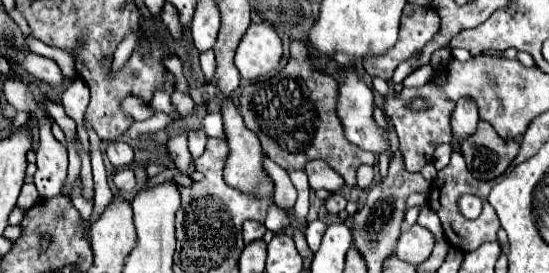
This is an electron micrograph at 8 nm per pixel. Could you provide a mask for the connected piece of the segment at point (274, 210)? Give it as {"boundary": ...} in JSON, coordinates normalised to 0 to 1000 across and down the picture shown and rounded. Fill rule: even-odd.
{"boundary":[[[497,747],[490,762],[481,813],[485,839],[503,857],[523,835],[526,821],[526,799],[523,799],[519,777],[505,751]]]}

